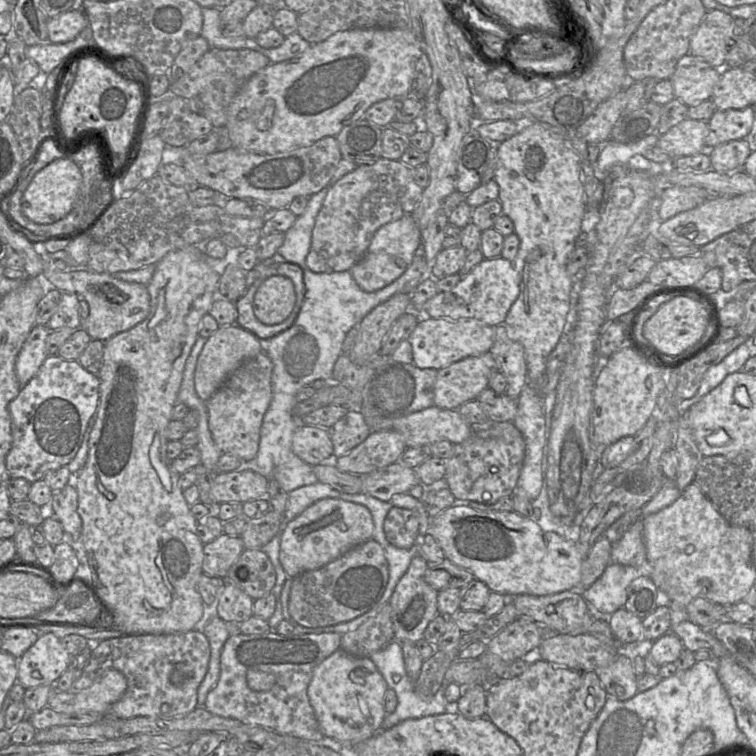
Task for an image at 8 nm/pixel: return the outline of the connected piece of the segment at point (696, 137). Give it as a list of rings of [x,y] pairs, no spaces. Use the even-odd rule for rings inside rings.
[[[687,117],[662,134],[657,145],[673,159],[692,156],[705,150],[707,135],[707,121]]]

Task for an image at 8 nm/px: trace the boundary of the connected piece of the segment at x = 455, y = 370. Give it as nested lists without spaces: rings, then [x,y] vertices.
[[[491,352],[464,358],[438,370],[434,406],[458,410],[489,387],[489,380],[496,371],[497,364]]]

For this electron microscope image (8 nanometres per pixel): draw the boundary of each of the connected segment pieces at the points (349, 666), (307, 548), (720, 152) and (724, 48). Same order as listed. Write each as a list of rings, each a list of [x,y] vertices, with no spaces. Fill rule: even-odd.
[[[338,649],[313,671],[307,694],[324,737],[344,745],[365,741],[381,730],[388,685],[372,660]]]
[[[324,498],[295,517],[282,533],[279,560],[289,578],[319,569],[372,538],[374,522],[367,507],[341,499]]]
[[[750,139],[733,140],[708,149],[711,169],[720,173],[743,170],[743,166],[753,150]]]
[[[713,9],[708,10],[704,19],[694,32],[690,40],[690,53],[699,57],[717,69],[726,66],[726,56],[734,40],[730,39],[735,28],[735,18],[729,13]]]

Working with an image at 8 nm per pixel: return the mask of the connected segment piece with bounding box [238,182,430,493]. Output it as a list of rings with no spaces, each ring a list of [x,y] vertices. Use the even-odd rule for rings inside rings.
[[[335,183],[326,185],[321,191],[309,197],[305,212],[297,216],[294,224],[284,233],[283,244],[278,249],[278,253],[286,262],[301,267],[305,295],[300,312],[292,326],[268,340],[262,340],[263,350],[273,363],[272,399],[262,422],[258,453],[252,460],[243,461],[238,469],[251,469],[268,480],[275,479],[287,493],[318,482],[313,466],[299,458],[292,450],[292,438],[295,431],[306,425],[301,416],[294,414],[294,407],[298,403],[297,393],[305,386],[312,386],[316,380],[330,381],[334,365],[343,353],[342,344],[349,330],[359,325],[373,308],[394,295],[412,294],[421,280],[428,275],[430,269],[425,256],[419,252],[399,278],[375,292],[363,291],[350,271],[335,273],[311,271],[306,264],[306,257],[310,251],[316,217],[329,189]]]

